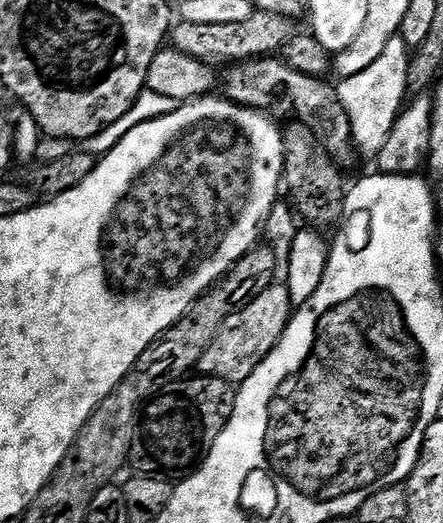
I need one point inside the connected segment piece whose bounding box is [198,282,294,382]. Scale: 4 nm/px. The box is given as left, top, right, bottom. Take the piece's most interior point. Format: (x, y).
(251, 332)

